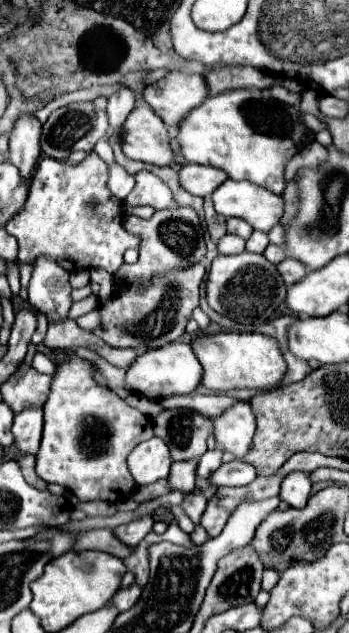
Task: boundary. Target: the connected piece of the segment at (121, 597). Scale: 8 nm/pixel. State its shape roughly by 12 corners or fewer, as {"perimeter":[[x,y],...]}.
{"perimeter":[[130,585],[114,595],[112,603],[122,613],[140,599],[140,587]]}

